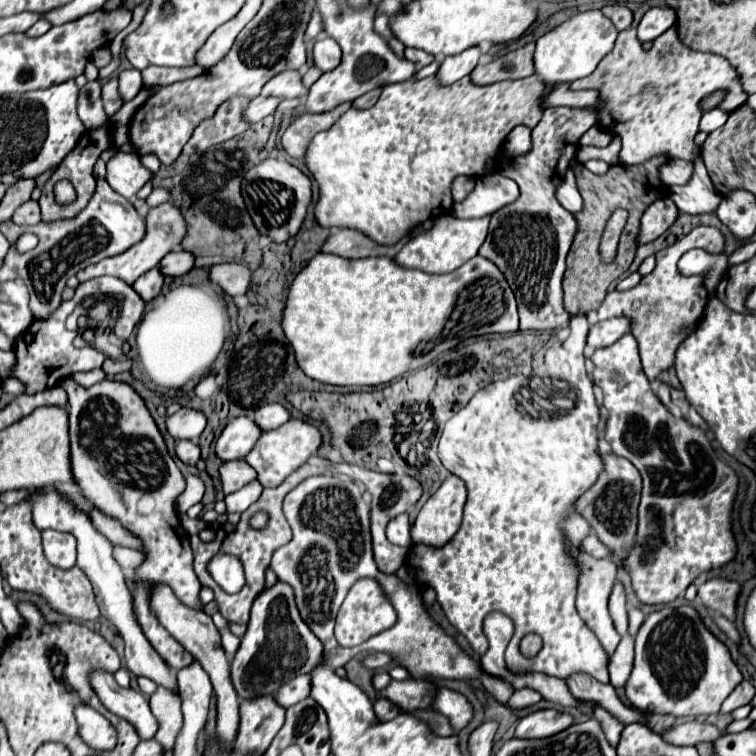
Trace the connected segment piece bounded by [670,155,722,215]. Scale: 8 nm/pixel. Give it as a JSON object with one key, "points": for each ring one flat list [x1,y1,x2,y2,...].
{"points":[[696,155,694,161,698,163,694,163,694,173,690,183,670,187,670,199,676,203,676,207,682,213,690,213,690,215,714,213,722,195,716,191,714,183,710,181,708,171,704,169,702,155]]}

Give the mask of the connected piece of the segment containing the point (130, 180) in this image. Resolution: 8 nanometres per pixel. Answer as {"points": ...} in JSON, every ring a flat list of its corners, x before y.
{"points":[[118,151,118,155,108,161,106,169,106,181,126,199,132,199,152,179,152,171,142,167,138,155,128,155,122,151]]}

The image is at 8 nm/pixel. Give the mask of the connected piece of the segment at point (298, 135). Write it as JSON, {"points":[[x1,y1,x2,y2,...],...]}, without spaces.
{"points":[[340,103,338,107,334,107,332,111,326,113,302,113,296,119,292,119,292,123,288,125,288,129,282,135,282,147,290,157,302,159,310,139,318,133,318,131,326,131,330,129,340,115,344,115,344,111,350,107,352,103]]}

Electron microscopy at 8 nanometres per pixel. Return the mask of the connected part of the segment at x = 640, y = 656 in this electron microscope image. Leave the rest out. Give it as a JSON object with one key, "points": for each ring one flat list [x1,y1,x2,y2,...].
{"points":[[692,605,662,607,652,611,636,633,636,657,632,675,626,683,626,697,634,707,658,707,656,713,668,713,674,717,698,717,718,713,722,701,740,681,742,675,732,661,728,647,706,629]]}

